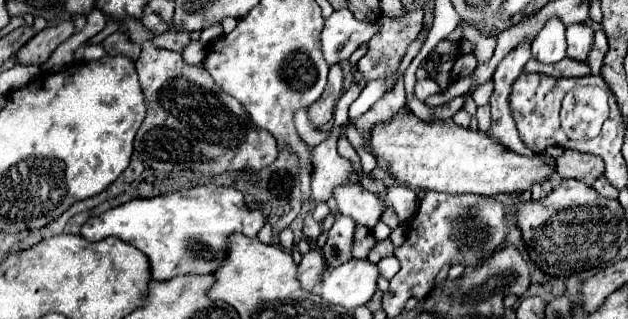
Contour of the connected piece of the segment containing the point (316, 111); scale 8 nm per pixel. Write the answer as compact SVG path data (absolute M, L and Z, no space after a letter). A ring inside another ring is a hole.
M333 64L329 68L329 82L327 82L323 96L307 108L307 114L311 118L313 128L323 128L333 118L335 102L339 100L341 88L343 88L343 70L341 70L339 64Z

